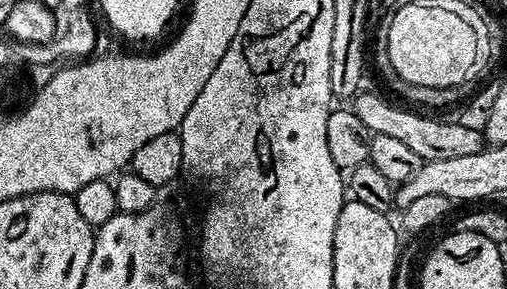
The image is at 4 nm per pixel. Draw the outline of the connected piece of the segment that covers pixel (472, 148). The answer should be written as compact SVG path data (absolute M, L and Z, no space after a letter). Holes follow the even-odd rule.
M361 92L352 99L351 108L363 120L363 124L373 134L391 136L407 144L422 160L452 160L458 156L471 156L483 148L482 131L465 128L458 120L451 122L440 122L437 118L428 118L428 113L418 112L413 108L406 108L404 105L392 106L385 98L377 94L365 94ZM409 109L409 110L404 110Z

